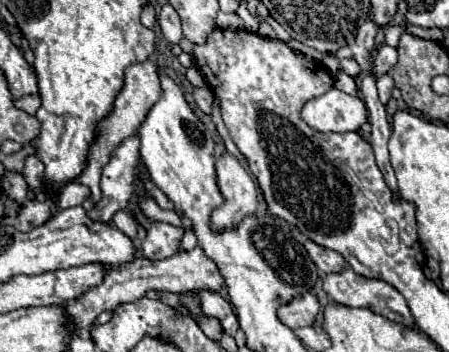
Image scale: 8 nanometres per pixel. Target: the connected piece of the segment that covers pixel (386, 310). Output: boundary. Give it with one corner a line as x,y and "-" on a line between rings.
349,265
343,267
343,271
339,273
329,273
323,277
323,289
325,293
339,305
347,305
347,307
365,307
365,309
371,309
373,313
379,313
391,321
397,321
397,323
403,323
407,327
415,327
413,323
413,317
409,313
409,307
403,299
403,295
393,289
389,283
385,281
377,281
377,279
367,279
367,277
361,277
357,273
353,273
353,269
349,269

